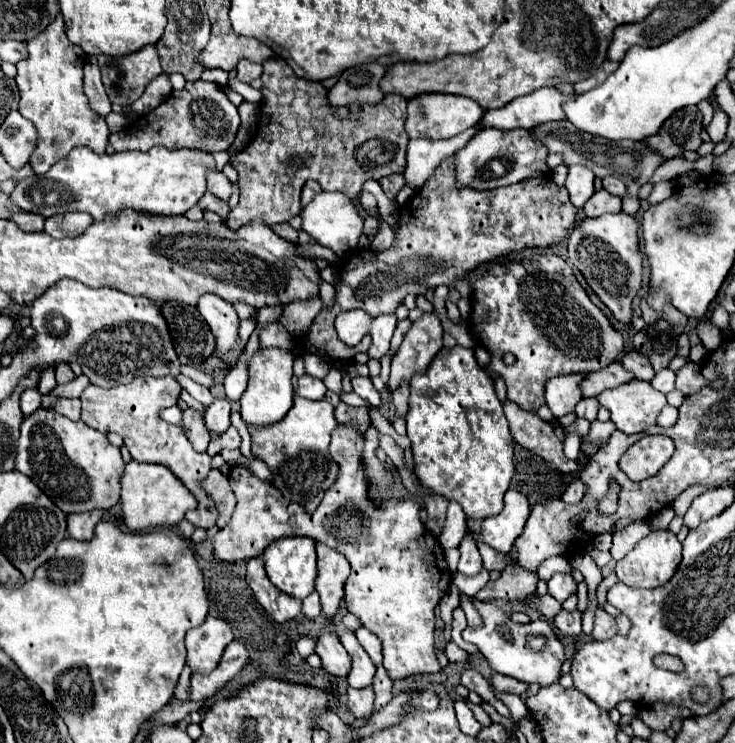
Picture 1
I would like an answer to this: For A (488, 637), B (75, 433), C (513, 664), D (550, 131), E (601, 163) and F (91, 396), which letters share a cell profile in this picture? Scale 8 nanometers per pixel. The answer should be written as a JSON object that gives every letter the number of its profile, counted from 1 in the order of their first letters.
{"A":1,"B":2,"C":1,"D":3,"E":3,"F":4}

